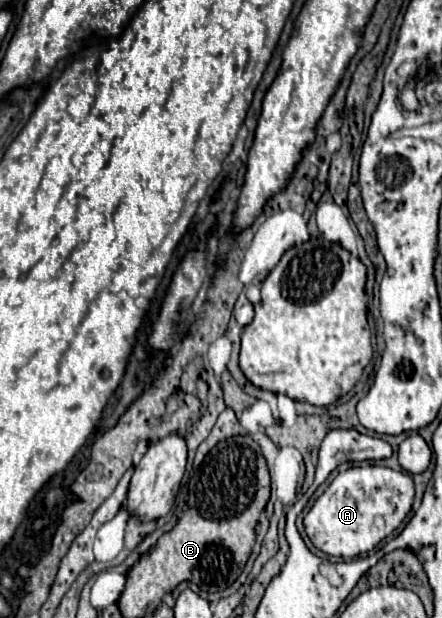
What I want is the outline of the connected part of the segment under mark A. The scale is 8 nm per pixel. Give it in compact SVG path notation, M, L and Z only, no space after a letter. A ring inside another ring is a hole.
M380 465L352 467L338 473L330 487L316 499L304 517L304 527L312 543L334 557L358 557L372 551L382 539L394 533L414 505L414 479L406 471Z

